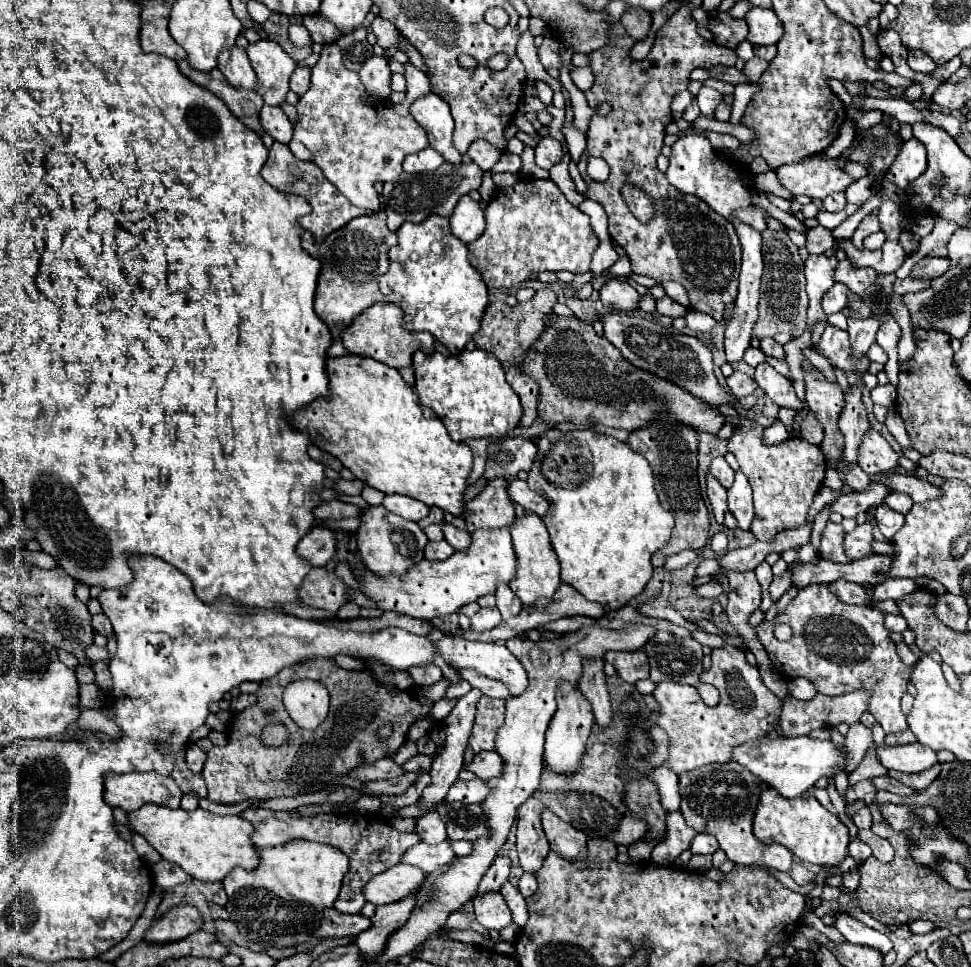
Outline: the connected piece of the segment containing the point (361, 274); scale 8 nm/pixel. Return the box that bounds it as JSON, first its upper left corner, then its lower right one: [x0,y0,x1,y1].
[302,210,400,340]

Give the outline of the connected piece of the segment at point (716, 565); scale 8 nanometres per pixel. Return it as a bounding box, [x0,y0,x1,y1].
[696,559,722,577]

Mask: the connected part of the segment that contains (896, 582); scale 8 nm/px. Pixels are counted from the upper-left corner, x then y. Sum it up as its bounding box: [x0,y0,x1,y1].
[872,578,918,600]

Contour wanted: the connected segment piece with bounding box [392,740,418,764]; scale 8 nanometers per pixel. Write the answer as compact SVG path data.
M408 740L408 742L398 750L398 754L396 754L396 756L392 756L392 760L396 760L398 764L404 764L408 758L412 758L412 756L416 756L416 754L418 754L416 744L414 744L412 740Z

